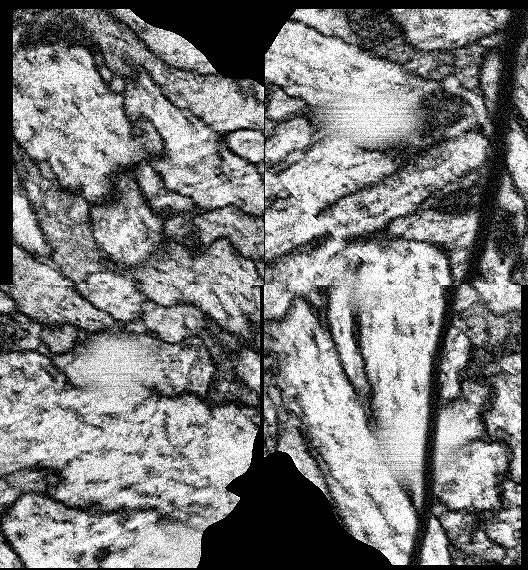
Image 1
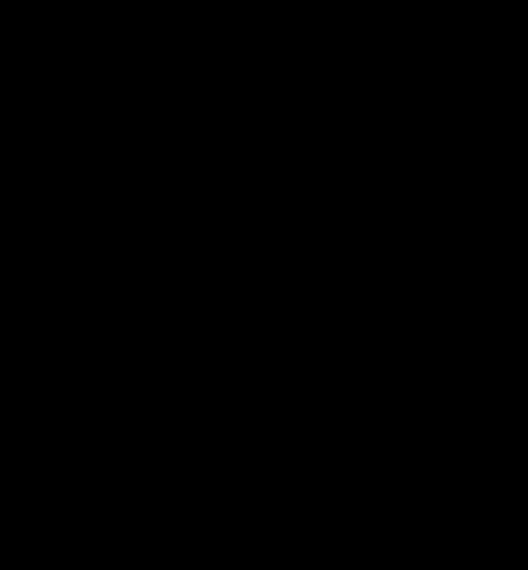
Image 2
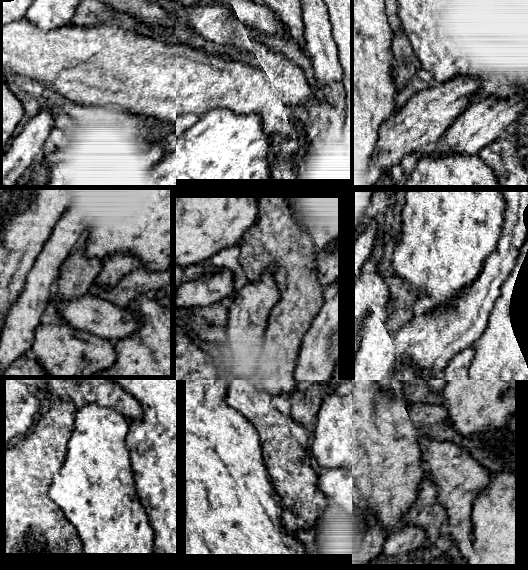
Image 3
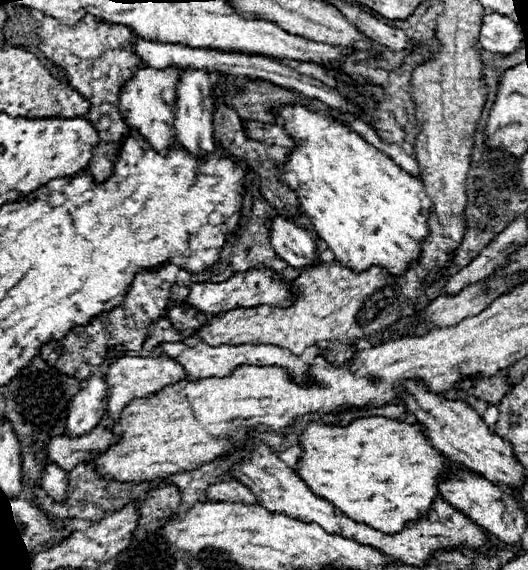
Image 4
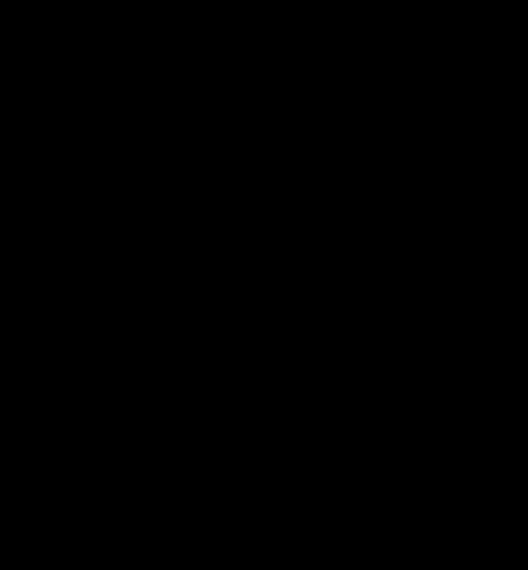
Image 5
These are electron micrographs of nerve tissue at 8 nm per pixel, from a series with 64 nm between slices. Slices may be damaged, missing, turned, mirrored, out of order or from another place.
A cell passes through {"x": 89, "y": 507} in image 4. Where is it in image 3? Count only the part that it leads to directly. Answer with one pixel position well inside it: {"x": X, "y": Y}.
{"x": 425, "y": 512}

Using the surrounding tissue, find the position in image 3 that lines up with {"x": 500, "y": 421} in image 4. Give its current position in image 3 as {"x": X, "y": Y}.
{"x": 437, "y": 70}

